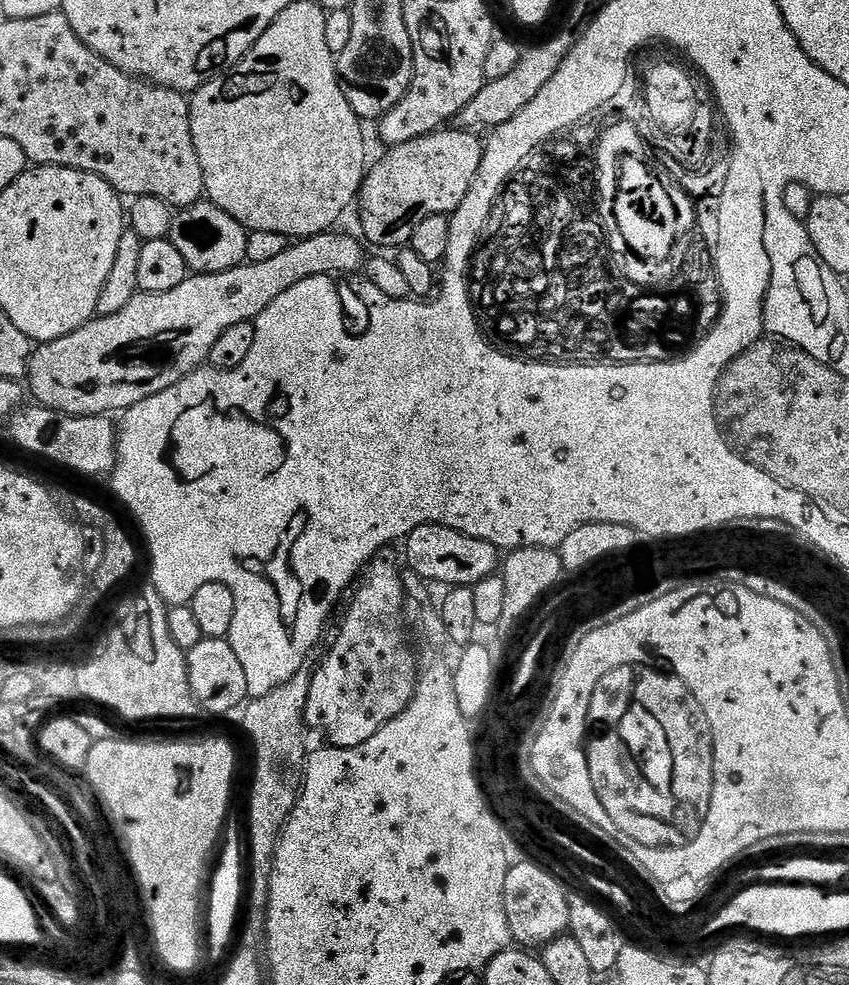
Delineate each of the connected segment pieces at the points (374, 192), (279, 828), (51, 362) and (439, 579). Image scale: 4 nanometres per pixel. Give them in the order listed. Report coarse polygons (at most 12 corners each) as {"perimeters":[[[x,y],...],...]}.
{"perimeters":[[[475,131],[391,145],[367,169],[363,239],[396,250],[455,212],[482,166]],[[337,623],[290,682],[253,697],[242,724],[250,788],[252,890],[244,944],[264,942],[277,843],[307,764],[313,676]],[[340,230],[270,262],[139,291],[39,345],[27,387],[123,413],[207,361],[290,286],[359,273]],[[437,524],[404,552],[414,575],[453,588],[495,577],[501,549]]]}

